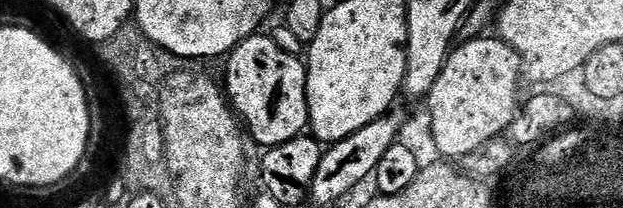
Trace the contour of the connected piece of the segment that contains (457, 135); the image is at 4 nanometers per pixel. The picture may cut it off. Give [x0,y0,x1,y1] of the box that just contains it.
[427,37,523,161]

